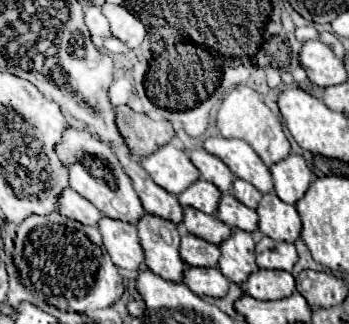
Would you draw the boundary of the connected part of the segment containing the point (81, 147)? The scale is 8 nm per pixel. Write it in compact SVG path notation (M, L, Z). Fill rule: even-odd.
M67 127L63 131L63 139L57 143L57 155L61 163L69 169L69 185L89 199L103 215L121 219L127 223L137 223L141 215L145 215L145 209L141 205L141 199L133 191L131 179L121 169L115 153L107 143L103 143L97 135L89 133L87 129L79 127Z

